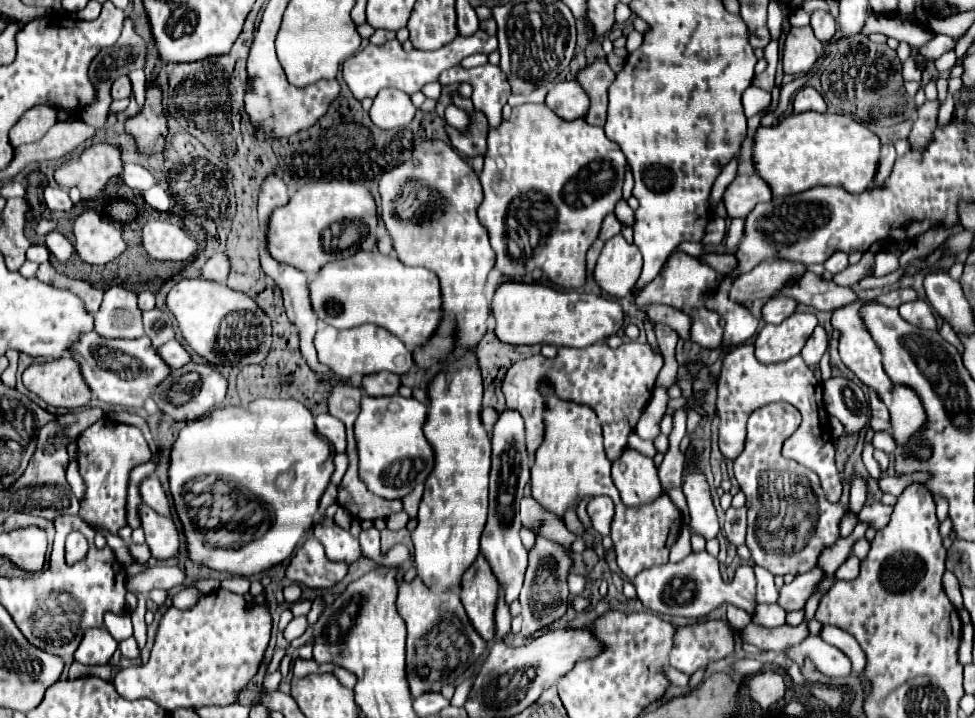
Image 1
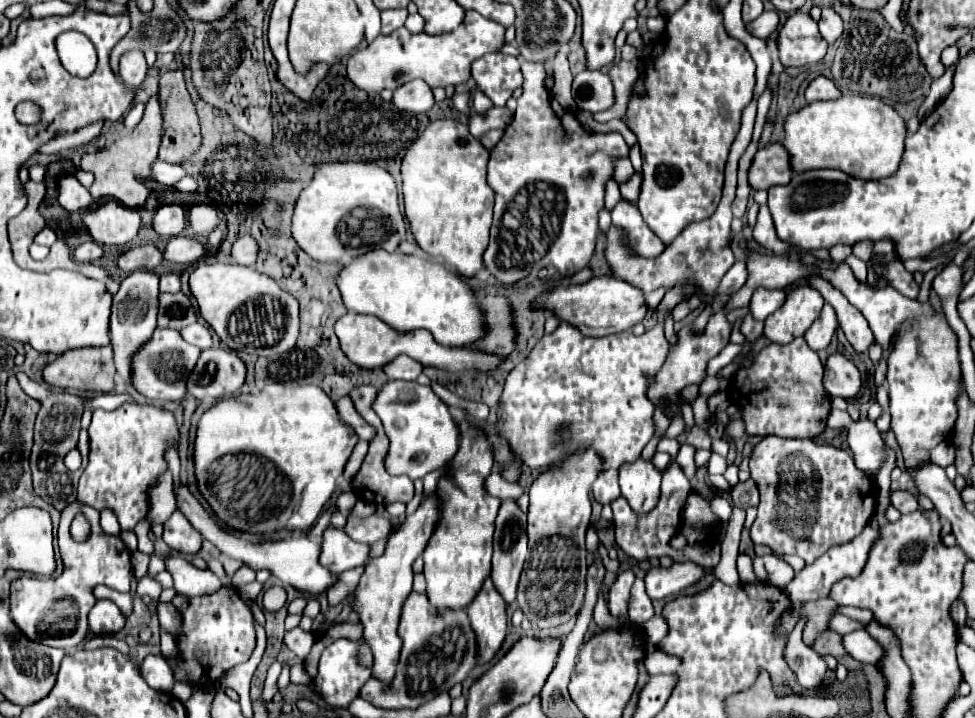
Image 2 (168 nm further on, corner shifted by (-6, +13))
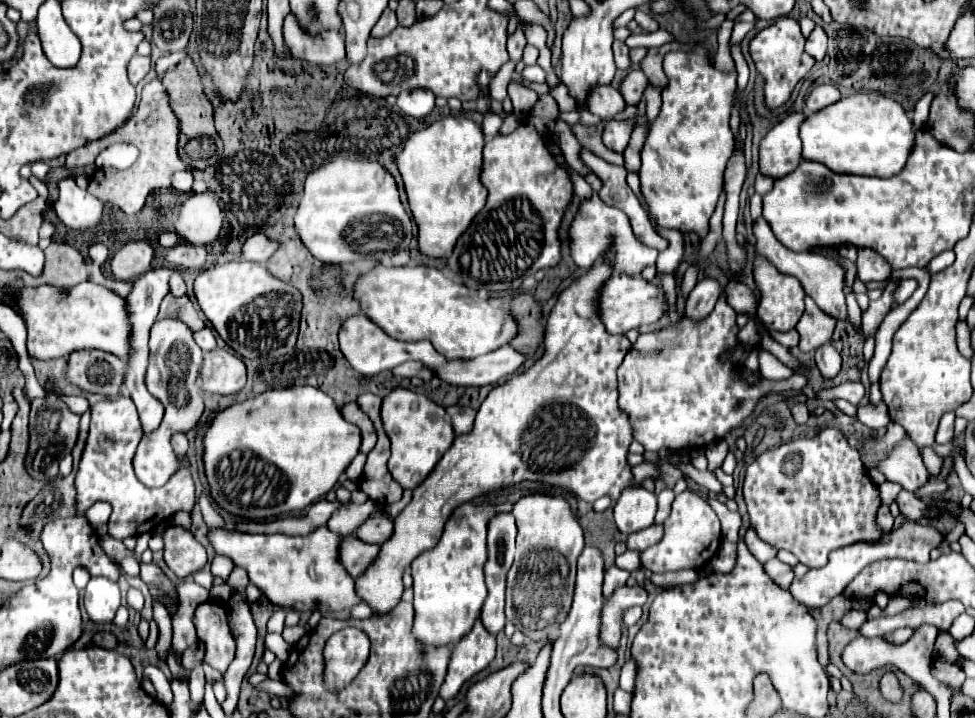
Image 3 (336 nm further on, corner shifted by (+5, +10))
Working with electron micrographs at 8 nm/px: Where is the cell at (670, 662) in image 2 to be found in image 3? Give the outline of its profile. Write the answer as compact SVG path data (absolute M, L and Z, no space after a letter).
M630 659L622 665L622 671L620 671L620 687L628 693L634 691L634 679L636 679L636 663Z

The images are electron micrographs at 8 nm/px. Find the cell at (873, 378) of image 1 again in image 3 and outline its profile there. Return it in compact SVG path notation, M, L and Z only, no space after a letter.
M758 217L752 223L752 231L754 231L754 237L756 237L758 253L768 257L768 261L780 273L796 277L802 283L804 291L816 301L816 305L820 309L824 309L828 315L832 315L836 319L846 319L848 317L848 313L846 313L846 297L844 297L844 269L840 265L836 265L836 261L824 257L822 253L812 253L812 251L798 251L796 253L796 251L780 245L780 241L774 237L774 233L772 233L770 225L764 221L764 217Z

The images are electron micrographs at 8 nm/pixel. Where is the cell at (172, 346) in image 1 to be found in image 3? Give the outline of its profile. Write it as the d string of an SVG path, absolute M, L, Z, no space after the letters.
M206 327L204 331L196 331L194 333L194 339L202 347L202 351L216 349L216 335L214 335L214 329L212 327Z

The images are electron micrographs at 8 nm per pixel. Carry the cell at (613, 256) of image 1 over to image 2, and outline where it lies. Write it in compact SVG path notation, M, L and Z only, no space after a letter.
M621 200L613 208L611 218L613 218L613 226L619 226L627 234L627 242L631 242L631 248L641 258L655 258L665 250L663 242L643 222L637 206Z

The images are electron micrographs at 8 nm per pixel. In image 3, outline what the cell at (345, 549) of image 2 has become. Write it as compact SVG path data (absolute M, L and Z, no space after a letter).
M348 537L340 547L340 561L348 569L348 573L356 579L368 569L368 565L372 565L378 551L380 551L380 545L372 545L356 537Z

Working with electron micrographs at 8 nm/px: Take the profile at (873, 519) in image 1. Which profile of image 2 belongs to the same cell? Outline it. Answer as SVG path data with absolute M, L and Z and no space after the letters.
M903 490L891 492L891 504L893 504L901 514L909 514L911 510L917 510L917 508L919 508L915 496L913 496L911 492L903 492Z

